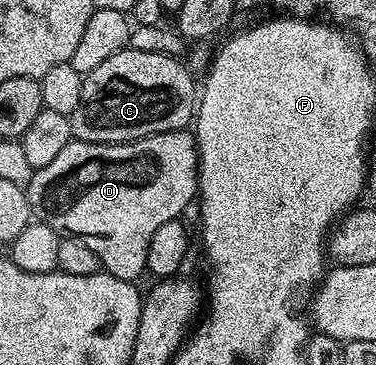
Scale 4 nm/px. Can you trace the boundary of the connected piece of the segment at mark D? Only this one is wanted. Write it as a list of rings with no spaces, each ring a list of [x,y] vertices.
[[[184,128],[167,131],[166,133],[156,133],[150,137],[140,137],[137,141],[110,143],[108,141],[79,141],[74,139],[67,143],[67,147],[63,147],[63,151],[59,151],[59,155],[55,155],[55,159],[51,159],[51,163],[47,163],[47,167],[34,172],[27,186],[27,196],[30,210],[40,220],[46,221],[56,233],[60,233],[66,237],[83,239],[83,243],[87,243],[87,247],[91,247],[91,251],[95,251],[95,255],[99,255],[101,267],[104,272],[110,273],[111,276],[118,277],[124,281],[136,282],[138,280],[137,276],[140,273],[144,274],[146,272],[147,247],[151,247],[151,238],[155,236],[155,231],[159,231],[159,227],[163,227],[163,223],[171,223],[172,221],[178,220],[182,216],[181,212],[192,201],[194,204],[195,198],[198,196],[196,136],[188,128]]]

